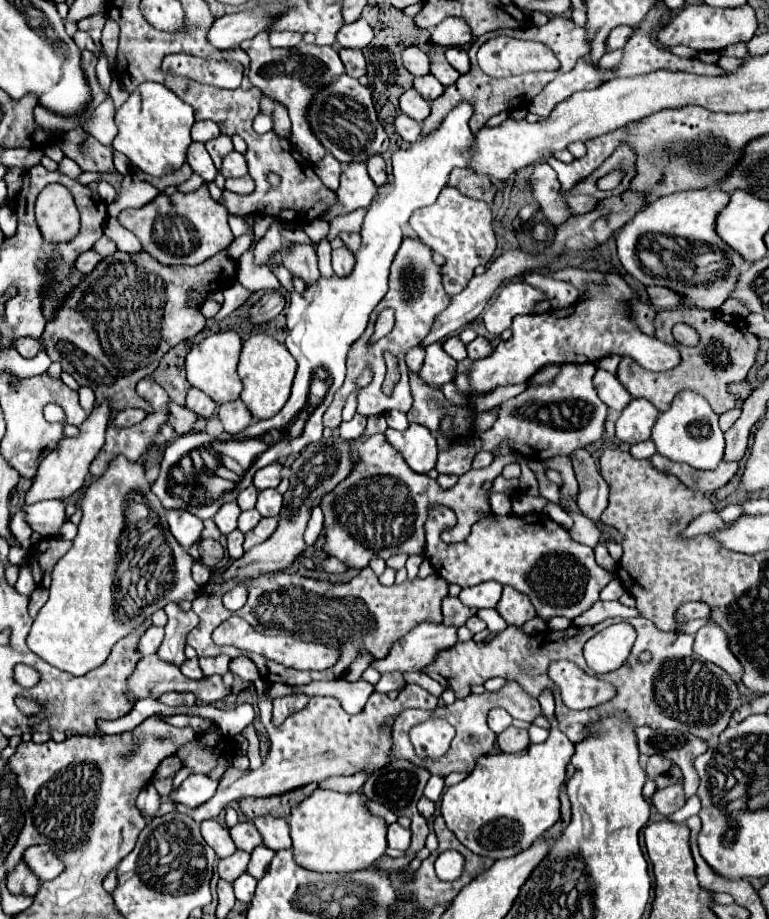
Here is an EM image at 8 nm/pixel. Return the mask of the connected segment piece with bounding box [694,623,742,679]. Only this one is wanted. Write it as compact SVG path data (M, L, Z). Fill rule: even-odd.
M706 623L702 629L698 629L698 633L694 635L694 653L698 653L706 661L722 667L732 679L742 677L742 665L730 653L728 637L724 635L724 631L718 625Z

